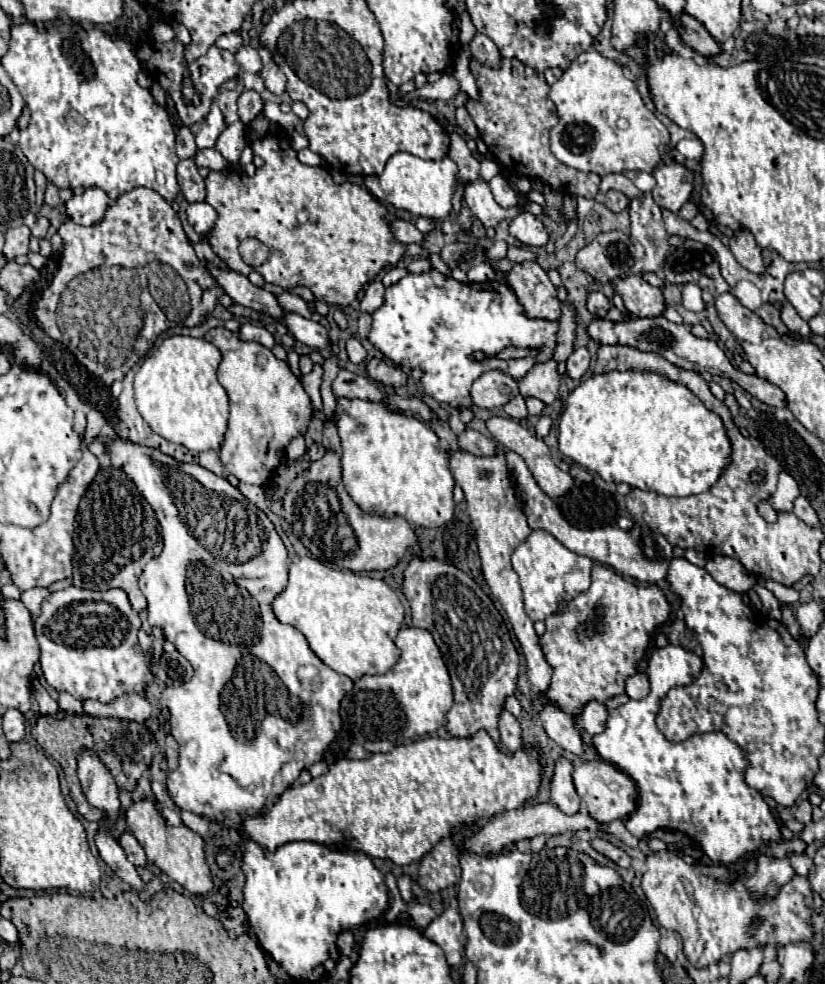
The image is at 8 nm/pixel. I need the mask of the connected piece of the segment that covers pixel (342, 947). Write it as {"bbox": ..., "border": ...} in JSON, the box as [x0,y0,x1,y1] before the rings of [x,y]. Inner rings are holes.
{"bbox":[337,931,353,955],"border":[[[345,931],[345,933],[341,933],[339,935],[339,941],[337,941],[337,947],[339,947],[339,951],[343,953],[343,955],[351,955],[351,951],[353,951],[353,933],[351,931]]]}

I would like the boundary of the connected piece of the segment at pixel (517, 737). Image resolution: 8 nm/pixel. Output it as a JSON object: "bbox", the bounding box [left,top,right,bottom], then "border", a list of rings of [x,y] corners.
{"bbox":[499,709,523,751],"border":[[[501,709],[501,713],[499,713],[499,733],[501,733],[501,741],[511,751],[517,751],[523,745],[519,721],[515,715],[507,713],[507,709]]]}

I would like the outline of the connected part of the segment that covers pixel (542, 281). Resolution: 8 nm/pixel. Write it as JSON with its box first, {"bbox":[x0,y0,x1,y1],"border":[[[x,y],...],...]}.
{"bbox":[507,261,559,321],"border":[[[535,261],[517,263],[507,275],[507,283],[515,289],[529,317],[543,317],[551,321],[559,319],[557,289]]]}

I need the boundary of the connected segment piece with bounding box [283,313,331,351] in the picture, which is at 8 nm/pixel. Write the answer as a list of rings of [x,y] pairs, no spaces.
[[[285,313],[283,323],[287,325],[287,329],[293,333],[293,337],[305,345],[309,345],[311,349],[327,349],[331,345],[329,341],[329,333],[321,323],[315,323],[311,319],[305,319],[297,313]]]

